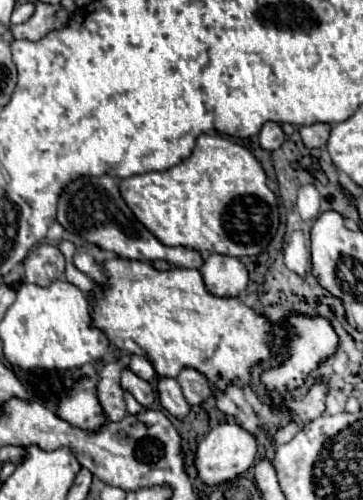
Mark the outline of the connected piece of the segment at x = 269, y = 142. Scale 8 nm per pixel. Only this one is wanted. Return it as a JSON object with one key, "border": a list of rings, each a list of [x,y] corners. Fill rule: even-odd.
{"border":[[[266,122],[262,126],[262,130],[260,130],[260,146],[264,150],[276,150],[276,148],[280,148],[282,142],[284,142],[284,138],[286,138],[286,134],[282,132],[280,124],[276,124],[276,122]]]}

